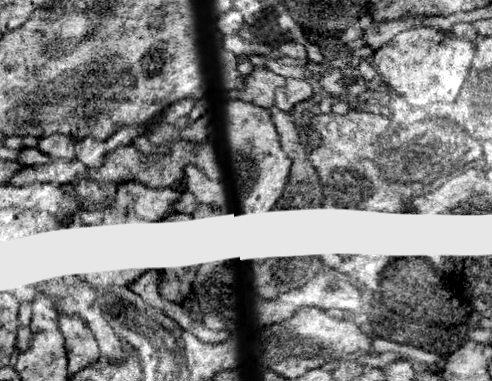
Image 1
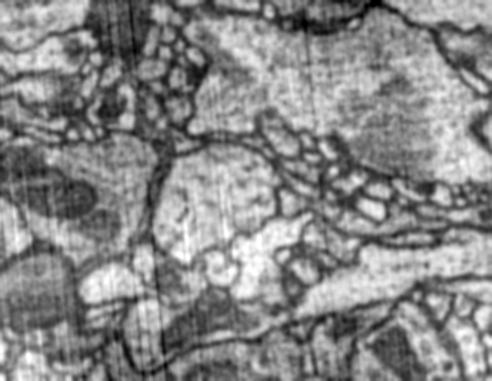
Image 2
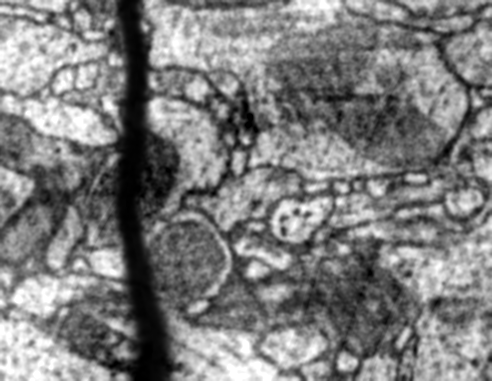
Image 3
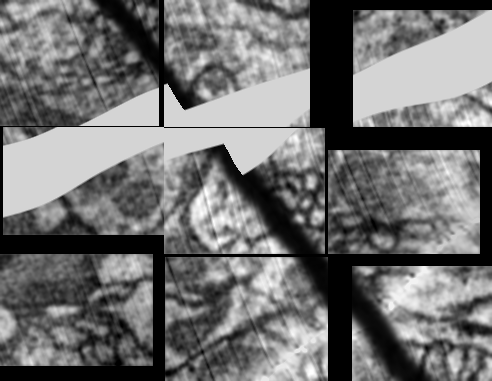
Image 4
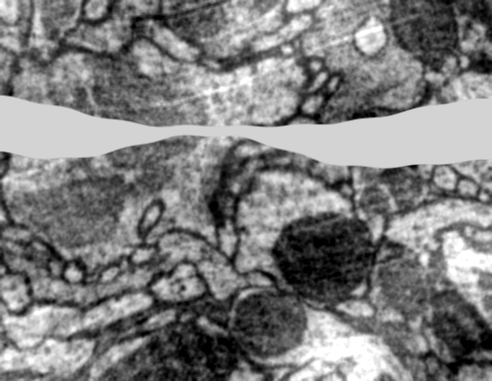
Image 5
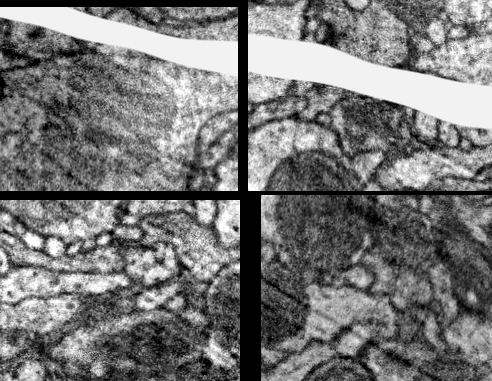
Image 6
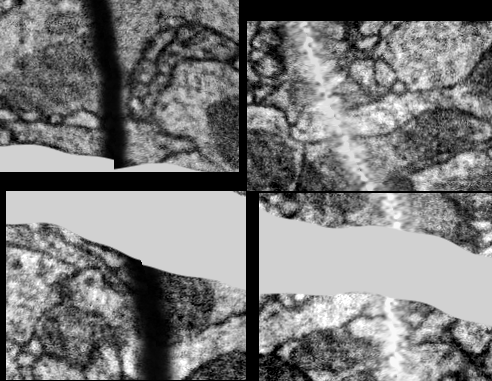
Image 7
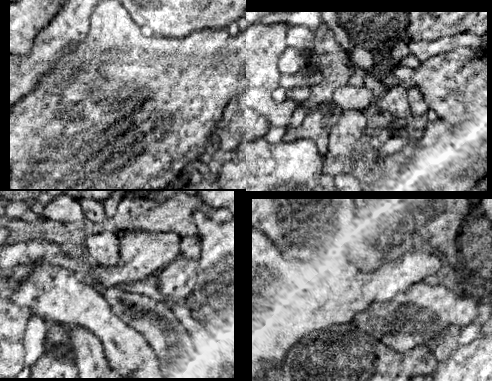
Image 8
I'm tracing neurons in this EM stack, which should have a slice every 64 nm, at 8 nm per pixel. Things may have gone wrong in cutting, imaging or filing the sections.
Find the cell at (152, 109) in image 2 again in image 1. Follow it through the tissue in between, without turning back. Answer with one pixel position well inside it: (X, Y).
(298, 89)

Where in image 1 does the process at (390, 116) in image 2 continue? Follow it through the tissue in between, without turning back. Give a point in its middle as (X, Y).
(111, 48)

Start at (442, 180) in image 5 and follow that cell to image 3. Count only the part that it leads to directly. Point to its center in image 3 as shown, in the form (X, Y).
(85, 76)

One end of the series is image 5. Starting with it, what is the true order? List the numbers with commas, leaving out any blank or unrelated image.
5, 6, 3, 7, 8, 1, 4, 2

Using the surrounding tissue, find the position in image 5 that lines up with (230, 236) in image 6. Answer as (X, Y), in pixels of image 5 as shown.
(252, 263)

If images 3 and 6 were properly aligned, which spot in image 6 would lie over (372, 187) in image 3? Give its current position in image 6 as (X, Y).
(77, 240)

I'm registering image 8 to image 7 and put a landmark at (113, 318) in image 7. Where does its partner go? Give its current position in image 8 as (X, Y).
(98, 327)

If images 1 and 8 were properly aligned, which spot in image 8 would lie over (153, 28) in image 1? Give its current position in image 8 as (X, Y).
(162, 88)

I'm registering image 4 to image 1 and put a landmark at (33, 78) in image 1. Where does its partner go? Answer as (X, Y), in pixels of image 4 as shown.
(435, 171)

